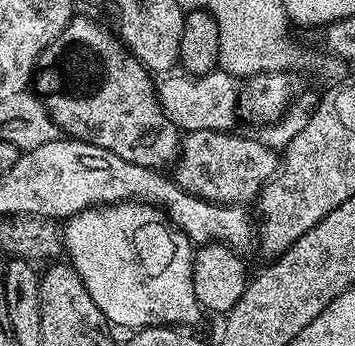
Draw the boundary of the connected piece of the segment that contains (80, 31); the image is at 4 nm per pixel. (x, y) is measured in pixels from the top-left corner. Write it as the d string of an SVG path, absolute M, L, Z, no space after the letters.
M73 16L66 24L66 28L62 28L62 32L58 32L56 39L41 52L40 59L36 62L36 69L34 71L34 93L37 98L43 101L45 108L47 108L49 114L56 121L57 127L67 137L78 138L81 142L89 142L98 148L106 148L110 152L114 152L114 156L122 156L122 160L130 160L130 164L138 164L151 170L171 167L176 159L181 157L181 131L177 130L176 125L166 116L166 112L160 103L157 83L155 81L152 83L153 75L133 54L125 50L123 42L120 41L119 37L109 27L108 30L102 23L95 22L92 18Z

